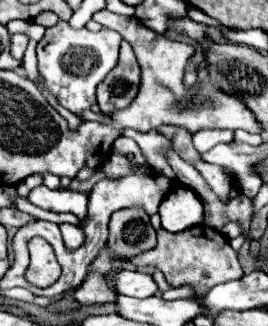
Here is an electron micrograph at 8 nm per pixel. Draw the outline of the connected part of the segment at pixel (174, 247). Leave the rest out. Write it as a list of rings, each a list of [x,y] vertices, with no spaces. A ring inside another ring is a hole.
[[[200,224],[196,228],[188,228],[178,234],[160,230],[156,248],[152,248],[152,252],[142,252],[138,258],[132,258],[130,266],[160,268],[166,276],[166,282],[172,288],[190,286],[194,292],[194,298],[204,298],[210,292],[210,288],[220,282],[238,280],[244,276],[238,256],[232,250],[232,246],[228,244],[228,240],[224,238],[224,234],[216,232],[214,228],[208,228],[206,224]]]

